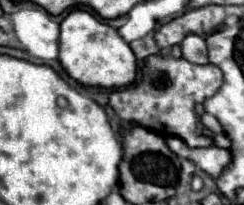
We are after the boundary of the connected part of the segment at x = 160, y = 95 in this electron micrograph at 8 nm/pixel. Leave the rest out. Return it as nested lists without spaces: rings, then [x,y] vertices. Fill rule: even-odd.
[[[150,56],[144,66],[144,80],[126,90],[116,90],[110,96],[110,106],[114,112],[126,120],[140,124],[148,130],[160,132],[162,136],[178,136],[186,142],[188,148],[206,148],[212,146],[212,138],[198,134],[196,131],[199,117],[195,105],[204,102],[222,86],[222,70],[214,64],[198,66],[186,60],[174,60],[170,56]]]

